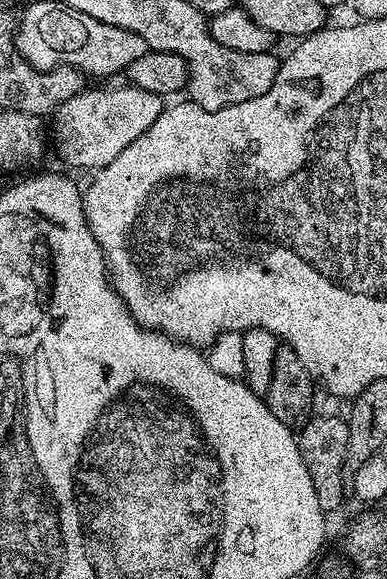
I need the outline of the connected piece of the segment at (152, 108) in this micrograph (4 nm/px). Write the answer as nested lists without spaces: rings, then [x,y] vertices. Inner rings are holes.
[[[130,84],[107,90],[84,89],[61,103],[53,114],[57,150],[69,165],[85,168],[87,172],[97,171],[135,142],[151,123],[158,120],[164,109],[162,97]]]

